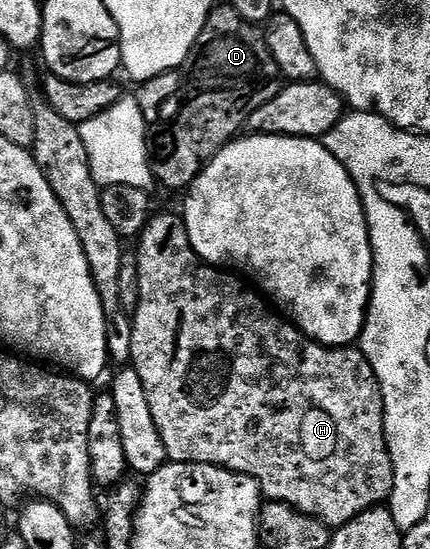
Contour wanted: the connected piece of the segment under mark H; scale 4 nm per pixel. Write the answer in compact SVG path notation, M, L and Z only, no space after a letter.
M154 213L145 225L145 231L141 233L136 246L135 253L139 260L139 301L132 315L131 366L139 372L143 388L147 388L147 404L151 404L151 416L155 416L159 436L163 436L169 461L202 462L221 466L225 470L234 470L236 474L251 476L260 484L262 495L268 501L286 502L288 506L296 506L299 512L319 519L330 528L346 526L351 520L355 520L355 516L367 512L372 506L388 503L389 494L393 490L393 465L385 439L383 396L373 365L367 361L363 351L353 346L321 346L318 342L311 341L292 322L274 312L270 303L256 289L248 290L240 277L222 272L218 267L210 266L208 262L198 258L195 248L191 248L185 220L180 213Z

